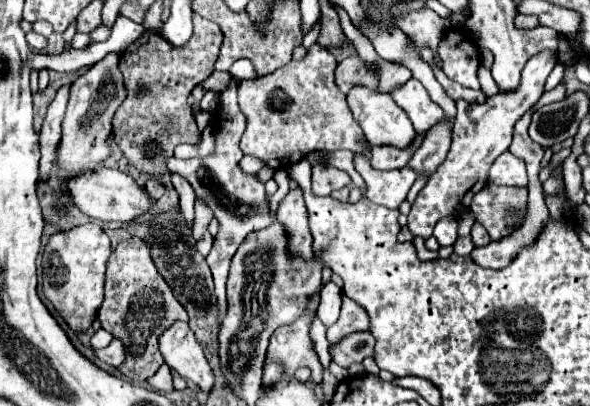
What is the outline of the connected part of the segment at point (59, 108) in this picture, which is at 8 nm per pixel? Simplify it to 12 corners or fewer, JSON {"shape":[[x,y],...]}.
{"shape":[[71,84],[57,90],[39,132],[39,180],[47,180]]}

